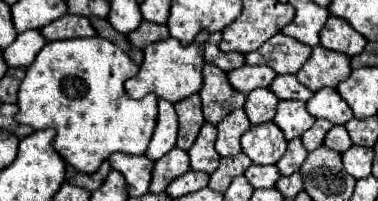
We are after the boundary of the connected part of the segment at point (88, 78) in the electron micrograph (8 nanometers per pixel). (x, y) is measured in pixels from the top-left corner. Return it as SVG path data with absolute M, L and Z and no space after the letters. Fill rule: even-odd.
M100 36L92 38L72 38L72 40L56 40L48 42L32 66L26 72L26 78L20 86L18 94L18 114L16 120L20 124L28 124L34 130L42 128L56 128L56 136L53 147L70 166L74 166L78 172L92 174L100 168L100 164L114 152L124 154L144 154L156 126L158 116L158 98L142 98L134 100L126 94L124 82L138 74L138 66L132 62L132 58L122 52L118 46L114 46L110 40L104 40Z

